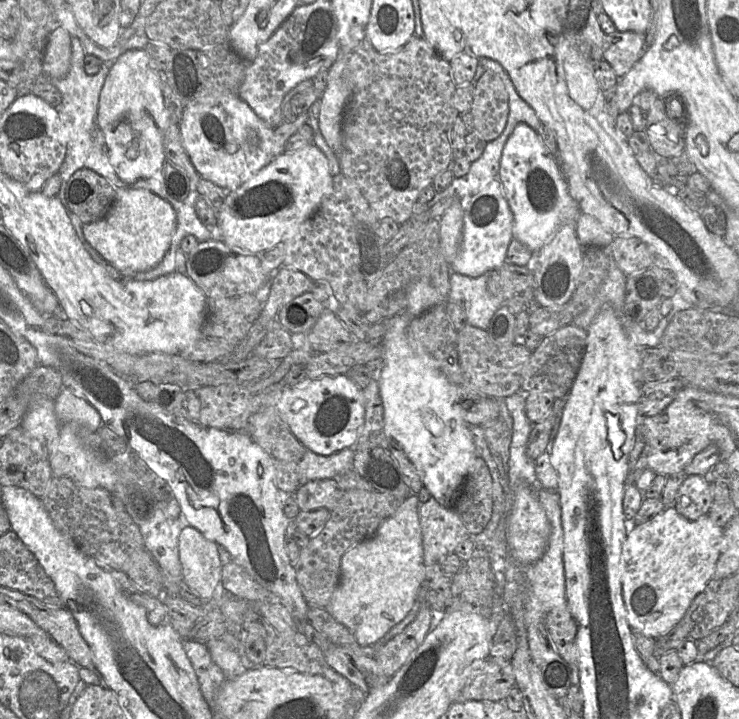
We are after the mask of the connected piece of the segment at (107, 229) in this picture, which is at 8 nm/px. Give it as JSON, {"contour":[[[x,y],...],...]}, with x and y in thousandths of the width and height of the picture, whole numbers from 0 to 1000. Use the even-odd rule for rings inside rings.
{"contour":[[[158,261],[146,296],[134,307],[111,313],[120,339],[160,376],[195,377],[218,364],[238,318],[238,295],[214,271],[192,261]]]}

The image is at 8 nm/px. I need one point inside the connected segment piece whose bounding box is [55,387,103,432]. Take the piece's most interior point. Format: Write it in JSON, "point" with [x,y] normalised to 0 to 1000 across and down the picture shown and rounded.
{"point":[93,567]}

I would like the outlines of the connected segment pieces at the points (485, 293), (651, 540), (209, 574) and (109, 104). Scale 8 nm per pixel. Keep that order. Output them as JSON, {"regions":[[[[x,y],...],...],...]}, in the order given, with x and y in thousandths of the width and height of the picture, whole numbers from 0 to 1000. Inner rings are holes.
{"regions":[[[[609,381],[609,405],[604,420],[625,426],[635,452],[659,459],[668,435],[681,424],[659,399],[660,381],[635,385]]],[[[911,704],[901,705],[884,722],[862,730],[850,741],[843,758],[840,787],[848,864],[859,882],[889,889],[919,866],[939,832],[966,803],[977,750],[978,734],[968,730],[958,716],[932,723],[920,716]]],[[[253,732],[241,748],[246,805],[272,834],[283,836],[298,815],[300,784],[294,757]]],[[[183,68],[160,79],[137,125],[130,177],[139,185],[156,239],[171,255],[207,245],[225,225],[222,188],[230,161],[222,145],[219,110],[196,68]]]]}

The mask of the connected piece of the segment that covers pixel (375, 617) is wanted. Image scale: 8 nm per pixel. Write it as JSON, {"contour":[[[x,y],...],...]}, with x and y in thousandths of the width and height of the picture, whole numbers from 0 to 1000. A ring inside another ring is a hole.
{"contour":[[[555,687],[535,713],[514,729],[503,745],[479,758],[463,773],[460,808],[440,847],[479,883],[488,898],[513,892],[548,860],[562,839],[575,790],[566,704],[564,690]]]}

